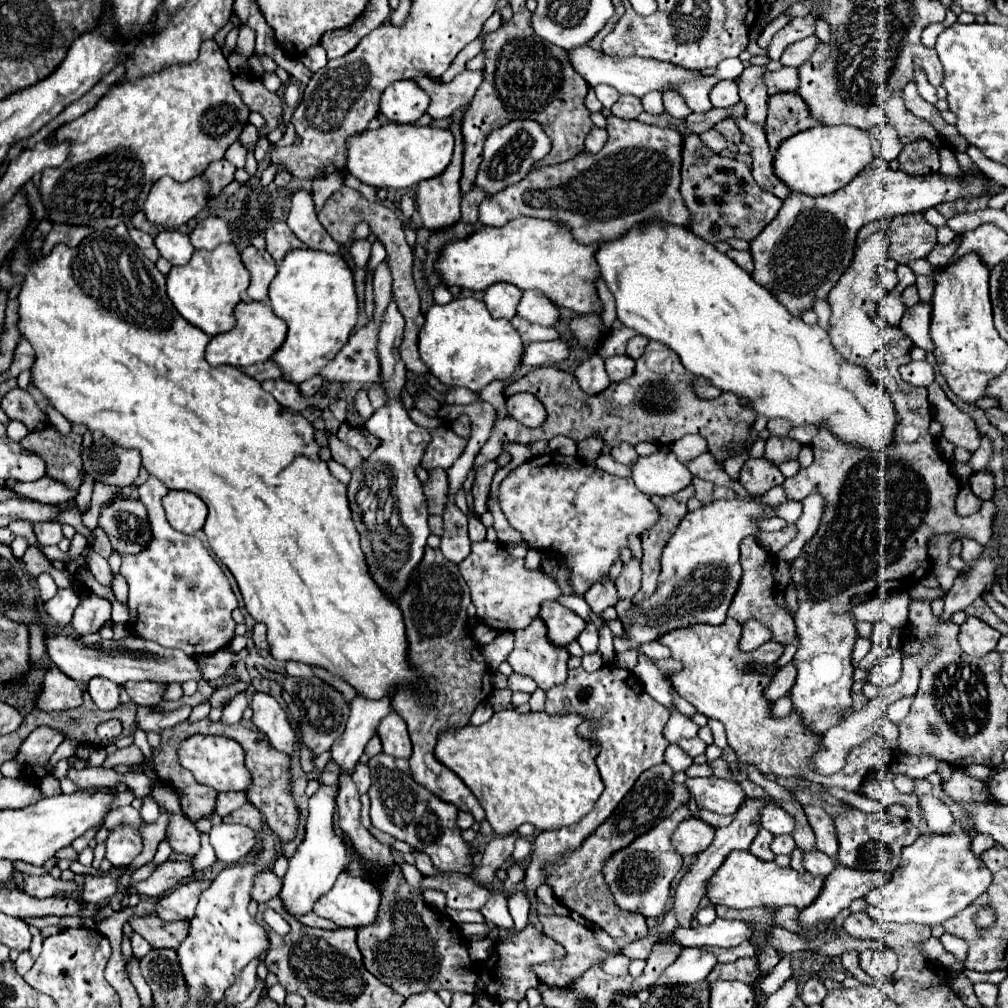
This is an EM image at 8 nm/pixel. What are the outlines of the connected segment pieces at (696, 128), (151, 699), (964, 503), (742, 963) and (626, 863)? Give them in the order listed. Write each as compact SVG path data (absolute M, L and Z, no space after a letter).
M738 102L730 108L712 108L702 114L690 114L686 118L686 128L692 134L702 134L702 132L714 128L724 118L744 118L744 102Z
M128 682L124 684L124 688L132 698L132 702L142 706L156 706L162 702L162 694L166 686L158 682Z
M962 484L960 494L958 494L958 500L956 500L956 512L958 512L960 516L968 516L968 514L978 512L978 510L982 508L982 504L984 504L984 500L978 498L978 496L970 490L968 484Z
M742 958L732 964L716 964L716 968L710 972L706 978L708 982L714 980L742 980L748 985L752 985L752 980L756 980L762 975L758 968L757 958Z
M682 804L672 816L664 818L656 828L650 828L650 832L640 834L632 844L614 852L614 856L610 856L604 862L602 874L616 900L616 906L624 910L640 912L642 916L654 920L666 914L670 884L678 874L678 870L682 868L682 856L676 852L676 848L672 848L672 834L678 828L678 824L686 818L692 818L690 804Z

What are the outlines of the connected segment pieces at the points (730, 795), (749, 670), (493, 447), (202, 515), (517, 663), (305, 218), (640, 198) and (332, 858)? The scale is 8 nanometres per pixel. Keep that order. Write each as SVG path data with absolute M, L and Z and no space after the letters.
M688 778L686 786L694 794L698 806L716 814L734 814L746 798L746 792L734 780Z
M726 620L724 624L692 624L688 628L676 628L658 638L660 644L668 646L672 658L682 664L680 670L670 674L674 690L696 706L698 712L708 718L716 718L726 728L728 746L736 752L738 760L756 766L762 774L776 776L802 776L822 786L836 786L846 792L860 792L860 786L870 770L886 768L892 762L892 754L886 754L882 734L866 740L854 748L842 772L834 776L820 776L808 768L808 758L820 748L820 736L812 734L800 724L796 712L788 718L772 718L770 704L764 700L762 690L772 680L776 668L774 662L784 652L784 646L766 642L752 652L740 652L738 648L738 624Z
M650 342L644 350L644 354L636 360L636 370L630 376L632 388L638 390L638 402L630 406L616 406L612 400L612 386L606 388L600 394L586 394L578 380L558 368L552 366L540 366L526 376L518 378L506 388L506 396L516 392L530 392L534 394L546 408L548 420L540 428L524 428L524 426L500 426L498 430L492 430L492 436L488 438L486 446L480 450L480 454L474 460L474 472L478 472L484 464L496 460L502 454L502 442L520 442L520 444L532 444L536 440L550 440L556 434L564 434L572 438L574 442L580 442L594 432L602 434L604 442L610 446L618 446L620 442L656 442L656 444L674 444L686 434L700 434L708 442L708 450L718 462L724 462L728 456L726 448L732 448L734 454L742 452L744 442L748 438L748 430L756 420L756 414L750 412L750 408L740 404L740 398L732 392L724 392L722 396L714 400L704 400L696 396L694 392L694 380L696 376L690 374L676 352L672 352L668 346L660 342Z
M170 490L164 500L166 518L170 526L182 534L194 534L204 526L206 520L206 504L192 492Z
M534 618L528 628L514 632L514 636L516 636L514 650L506 658L506 662L512 666L514 672L526 674L526 676L534 678L534 682L542 690L548 690L548 688L552 688L556 684L562 684L566 680L566 672L568 672L566 662L568 662L570 654L566 652L566 648L556 648L556 646L552 646L548 642L548 638L546 638L546 626L544 626L544 622L540 618Z
M298 190L292 196L292 208L288 214L288 228L300 240L310 248L310 250L322 250L328 254L338 254L338 244L328 236L328 232L322 228L318 222L318 216L314 212L314 202L312 202L312 192L310 190Z
M608 116L608 142L598 154L590 156L582 152L574 160L568 160L556 166L546 166L538 172L530 172L518 184L504 188L496 196L488 196L480 204L480 220L486 226L504 226L506 222L520 216L544 218L544 220L552 220L566 226L572 232L574 240L582 244L610 242L622 236L624 232L628 232L632 226L646 220L688 226L690 214L684 206L682 196L678 194L680 150L682 150L682 134L678 130L650 126L638 120L622 120L618 116Z
M320 786L316 790L316 794L310 798L310 804L308 804L310 814L308 814L308 820L306 820L306 838L298 846L296 854L288 860L290 868L284 876L284 888L280 892L280 898L284 902L284 908L294 918L300 918L300 916L308 914L312 910L316 898L320 898L324 892L328 892L334 886L338 874L350 862L346 844L332 830L332 812L334 812L336 790L338 790L338 786L336 788Z

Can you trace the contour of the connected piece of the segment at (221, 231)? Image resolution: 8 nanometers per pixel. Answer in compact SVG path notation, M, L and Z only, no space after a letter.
M208 216L196 224L196 228L190 234L190 242L196 250L214 250L222 242L230 242L232 234L228 230L226 220Z

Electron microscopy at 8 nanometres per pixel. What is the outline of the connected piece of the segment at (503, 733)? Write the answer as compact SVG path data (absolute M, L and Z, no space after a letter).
M502 710L496 712L486 724L466 724L466 728L448 728L440 732L434 754L436 760L450 768L472 790L486 810L486 818L498 836L514 832L524 822L534 824L538 830L556 830L578 824L584 816L588 816L604 790L602 778L594 764L598 748L578 738L578 724L578 714L550 716L546 712L518 714L516 710Z

